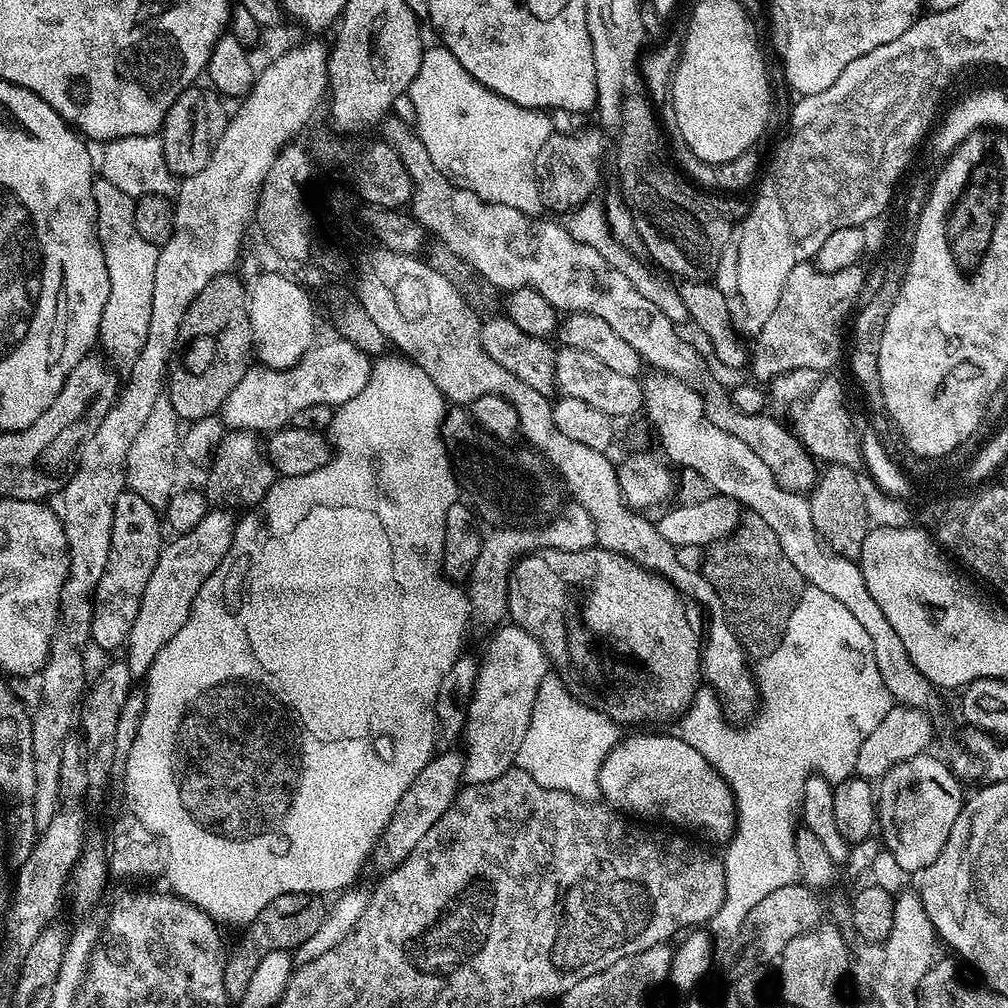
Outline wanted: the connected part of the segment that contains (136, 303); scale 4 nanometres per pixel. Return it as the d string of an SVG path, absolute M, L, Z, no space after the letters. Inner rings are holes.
M96 178L92 182L92 197L96 203L98 242L102 246L102 258L106 258L106 274L110 274L110 298L106 298L106 310L102 310L98 340L118 359L131 362L142 350L150 330L154 270L160 249L138 234L138 226L134 226L136 200L130 194L103 178Z

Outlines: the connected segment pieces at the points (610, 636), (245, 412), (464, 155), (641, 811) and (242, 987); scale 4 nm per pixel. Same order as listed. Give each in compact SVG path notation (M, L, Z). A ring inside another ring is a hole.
M599 546L577 552L537 548L535 552L529 552L528 555L520 557L513 566L512 573L508 576L508 616L511 623L517 624L522 630L529 632L544 647L544 653L548 655L555 675L560 677L560 681L572 691L572 695L576 699L581 700L584 704L589 704L592 708L597 708L620 726L642 722L660 724L663 720L672 719L675 721L683 716L691 706L692 697L702 686L702 632L701 629L699 632L692 625L692 620L688 617L687 606L689 607L685 597L670 581L656 575L655 572L647 572L635 560ZM592 616L600 616L600 621L596 621ZM604 668L612 669L604 676Z
M333 338L325 344L317 343L298 361L286 369L272 369L263 366L250 366L245 376L231 390L224 402L222 419L229 429L243 430L257 434L271 434L278 428L291 425L294 414L303 410L305 406L315 404L331 404L339 406L350 402L354 394L362 394L362 390L368 385L368 379L372 373L373 361L354 342Z
M425 47L418 74L414 74L414 82L406 93L406 100L412 103L416 111L414 131L422 146L426 146L430 162L434 162L434 166L438 166L438 170L442 170L442 174L446 174L446 178L450 178L459 188L478 194L478 198L514 206L514 210L522 210L526 214L539 213L536 211L541 211L542 205L539 182L536 180L535 155L554 131L554 125L548 121L549 113L538 108L523 108L494 94L479 84L448 48L435 47Z
M625 735L599 765L600 795L603 803L615 811L644 822L665 820L673 824L668 826L693 837L704 835L721 842L732 839L736 830L736 800L731 786L679 735Z
M295 892L294 894L282 894L278 898L274 898L274 902L270 902L266 906L266 910L262 910L262 914L258 914L254 919L249 922L246 927L243 929L244 937L237 942L236 945L231 945L230 951L227 953L226 959L224 961L224 985L226 986L226 994L228 995L229 1001L235 1002L242 998L242 994L246 994L246 986L250 986L250 978L254 975L254 970L258 970L258 962L262 962L262 958L266 958L266 954L274 954L274 950L282 950L283 952L292 952L300 944L306 942L308 938L313 937L314 933L317 932L319 926L322 923L322 920L326 911L326 900L323 895L317 894L315 892Z

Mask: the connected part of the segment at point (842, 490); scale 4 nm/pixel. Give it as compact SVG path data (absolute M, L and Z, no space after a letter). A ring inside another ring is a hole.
M828 464L825 469L808 496L810 518L814 518L814 526L820 531L820 539L835 555L856 560L870 530L866 505L855 481L856 472L847 464Z

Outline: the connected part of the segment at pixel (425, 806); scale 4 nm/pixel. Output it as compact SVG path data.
M444 750L433 755L432 761L420 771L418 778L410 782L410 790L402 794L402 802L398 802L386 830L372 849L371 859L377 860L381 869L391 870L401 864L412 853L414 846L422 842L422 837L430 830L430 826L434 826L434 822L438 822L438 818L442 818L442 814L450 810L462 787L463 775L464 757L459 751Z

